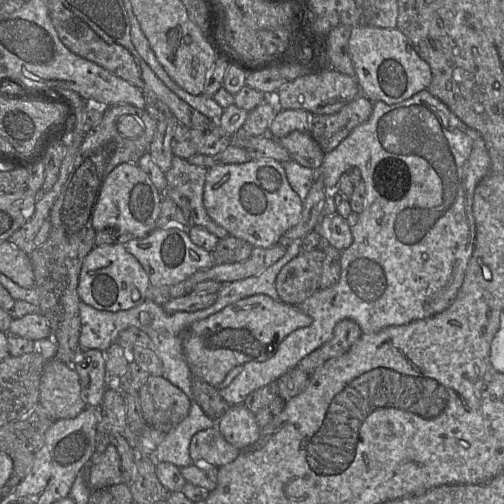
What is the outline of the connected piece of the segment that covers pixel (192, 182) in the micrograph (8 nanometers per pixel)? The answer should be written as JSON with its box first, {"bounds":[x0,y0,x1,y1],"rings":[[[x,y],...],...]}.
{"bounds":[164,156,229,239],"rings":[[[173,156],[171,167],[164,174],[168,188],[178,191],[188,199],[191,225],[202,227],[218,239],[222,239],[229,233],[208,216],[203,205],[207,170],[207,168],[190,164],[185,159]]]}

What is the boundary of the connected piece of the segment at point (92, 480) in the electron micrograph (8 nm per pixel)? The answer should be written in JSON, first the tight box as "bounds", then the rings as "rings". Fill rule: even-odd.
{"bounds":[89,444,121,491],"rings":[[[110,444],[98,461],[90,463],[89,488],[93,491],[121,483],[120,457],[116,447]]]}

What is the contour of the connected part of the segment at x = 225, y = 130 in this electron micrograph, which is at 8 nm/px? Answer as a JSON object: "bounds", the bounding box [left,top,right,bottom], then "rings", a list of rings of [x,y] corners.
{"bounds":[197,104,248,155],"rings":[[[232,104],[223,110],[220,119],[207,131],[201,140],[197,153],[215,155],[230,145],[232,136],[241,129],[248,112]]]}

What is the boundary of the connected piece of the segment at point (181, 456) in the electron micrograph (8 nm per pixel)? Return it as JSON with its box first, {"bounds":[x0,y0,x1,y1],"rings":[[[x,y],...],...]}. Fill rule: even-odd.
{"bounds":[153,400,216,469],"rings":[[[191,400],[189,413],[174,429],[167,433],[153,452],[156,463],[171,463],[182,469],[192,464],[189,447],[192,437],[216,426],[195,400]]]}

